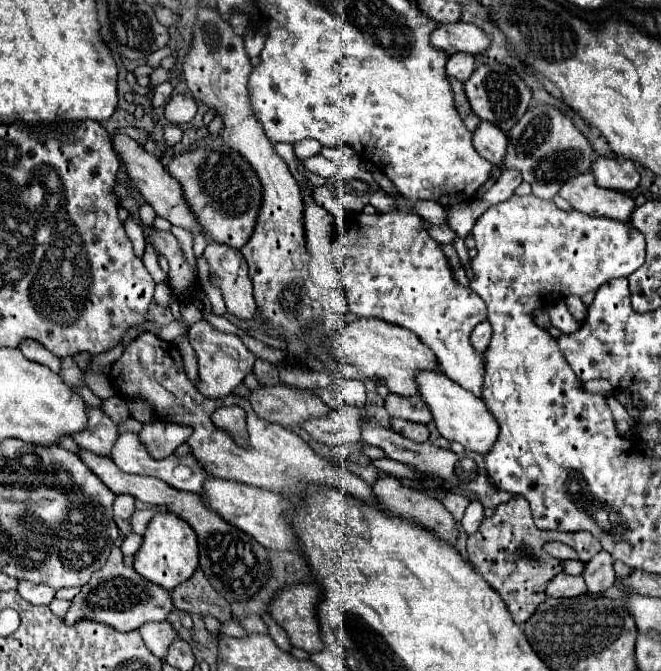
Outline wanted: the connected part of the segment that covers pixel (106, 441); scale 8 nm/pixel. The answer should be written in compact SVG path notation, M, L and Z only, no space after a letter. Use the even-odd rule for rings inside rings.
M87 406L87 418L89 424L85 430L71 434L71 438L81 446L87 448L95 454L101 456L109 456L109 446L113 446L113 442L117 440L117 426L95 406Z

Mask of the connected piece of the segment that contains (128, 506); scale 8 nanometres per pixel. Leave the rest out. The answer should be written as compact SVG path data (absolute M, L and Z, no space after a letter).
M117 494L115 498L115 504L113 504L113 518L121 530L121 536L127 536L129 534L129 516L133 514L135 510L135 498L133 496L125 496L125 494Z

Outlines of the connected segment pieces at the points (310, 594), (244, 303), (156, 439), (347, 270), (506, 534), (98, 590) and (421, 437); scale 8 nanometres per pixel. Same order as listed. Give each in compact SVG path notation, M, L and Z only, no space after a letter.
M291 584L281 588L267 606L271 618L287 632L291 646L309 654L323 648L319 624L315 620L319 596L321 592L315 584Z
M213 242L205 248L205 260L209 262L211 284L221 290L227 312L243 322L255 320L257 304L253 300L253 284L247 276L243 254Z
M147 422L143 424L143 430L139 432L139 440L145 446L145 450L155 460L169 458L177 446L181 446L189 438L191 430L177 424L165 424L165 422Z
M395 212L393 220L385 216L367 216L359 218L359 224L353 224L355 230L351 234L339 234L333 246L333 260L337 262L343 286L349 298L349 310L357 316L375 316L385 322L393 322L403 326L419 336L419 340L435 354L439 368L447 374L453 382L461 384L465 390L481 396L483 384L483 364L479 354L473 350L469 342L471 330L487 320L487 306L485 302L467 286L461 286L447 260L441 252L439 244L423 230L421 220L417 214L401 214Z
M515 496L513 500L495 508L493 518L485 518L481 528L475 534L469 534L467 552L473 566L487 578L487 582L501 594L503 602L507 604L513 620L523 624L529 620L537 604L541 604L545 596L545 582L557 576L563 566L557 558L549 556L541 546L547 540L561 540L563 544L577 550L581 562L589 562L595 554L601 552L601 544L597 538L585 532L553 532L553 530L539 530L533 522L529 502L525 498Z
M113 548L107 564L101 570L97 570L91 576L91 580L81 588L81 592L71 600L71 608L67 610L63 620L65 626L75 626L83 618L83 620L95 620L107 624L119 632L131 632L145 622L165 622L171 608L173 602L169 598L169 592L137 576L133 568L123 564L121 550Z
M391 418L391 428L393 428L397 434L401 434L401 436L413 440L413 442L425 442L425 440L429 438L429 430L427 430L425 424L405 422L405 420L401 420L401 418L397 418L397 420Z

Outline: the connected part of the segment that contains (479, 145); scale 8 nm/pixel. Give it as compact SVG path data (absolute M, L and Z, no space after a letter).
M481 120L481 124L473 132L475 150L479 150L495 166L505 156L505 142L507 142L505 134L501 130L497 130L497 126L493 126L491 122L485 122L485 120Z

